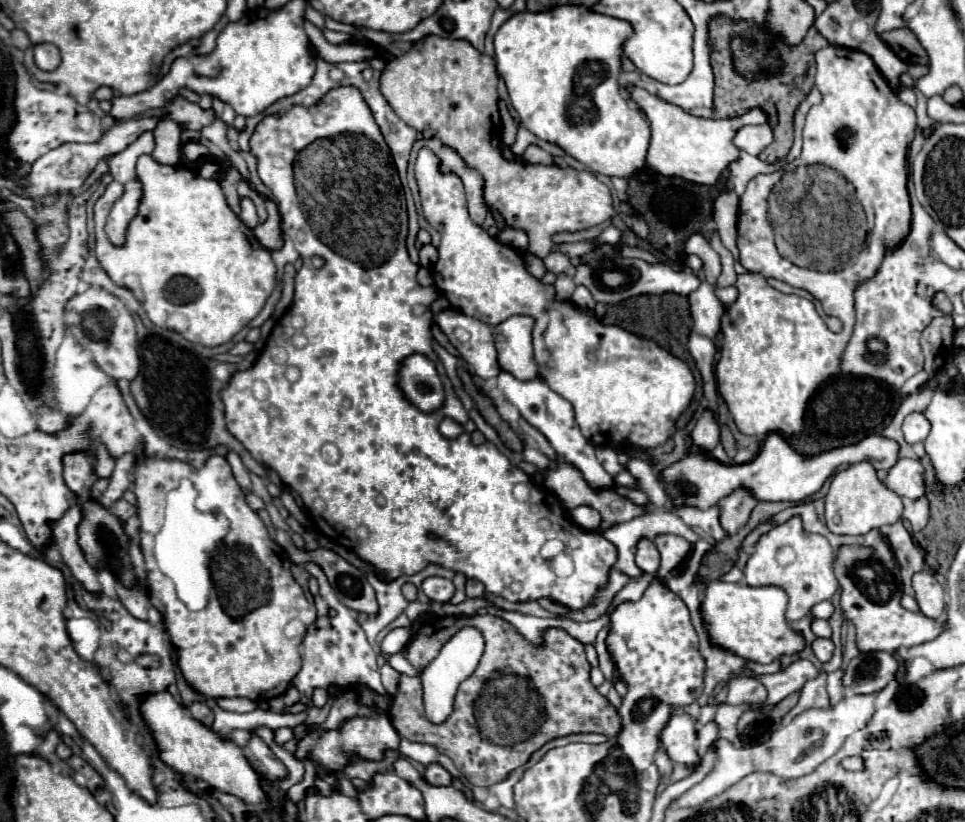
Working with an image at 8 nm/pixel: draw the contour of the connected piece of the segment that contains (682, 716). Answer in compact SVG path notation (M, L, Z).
M674 711L668 725L660 733L660 741L674 763L688 765L690 769L696 769L700 765L700 757L696 751L694 719L688 713Z

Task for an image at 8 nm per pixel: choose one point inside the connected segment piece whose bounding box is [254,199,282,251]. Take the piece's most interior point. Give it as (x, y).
(268, 233)

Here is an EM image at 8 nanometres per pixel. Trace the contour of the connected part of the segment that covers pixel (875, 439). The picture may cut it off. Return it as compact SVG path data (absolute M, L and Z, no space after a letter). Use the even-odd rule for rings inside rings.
M770 433L762 445L762 451L756 455L754 461L742 463L742 465L724 465L710 457L708 453L690 453L678 463L670 465L668 469L662 471L662 481L666 485L666 491L670 493L674 503L686 501L688 505L694 505L698 509L708 509L716 505L720 499L730 495L736 487L746 487L748 491L754 493L760 501L804 501L816 491L822 489L824 481L842 465L842 463L860 463L860 461L882 461L882 469L890 469L898 461L898 451L900 445L894 439L882 437L882 435L868 435L860 443L854 443L832 451L824 451L818 455L802 455L798 453L780 433ZM684 479L686 483L698 487L698 495L684 497L676 481Z

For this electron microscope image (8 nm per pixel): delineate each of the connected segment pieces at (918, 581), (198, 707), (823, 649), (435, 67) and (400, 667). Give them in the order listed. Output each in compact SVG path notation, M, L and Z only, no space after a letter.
M920 571L912 577L912 587L916 591L920 611L930 619L938 619L944 613L944 589L938 579L932 573Z
M192 703L192 705L188 705L188 709L190 709L190 715L194 719L198 719L200 723L204 723L206 727L212 727L214 713L212 713L212 709L208 705L204 705L204 703Z
M816 639L814 645L812 645L812 649L814 649L814 655L816 655L822 663L826 663L826 661L830 661L830 657L832 657L832 653L834 653L834 643L832 643L830 639Z
M426 35L416 41L408 53L400 57L392 57L386 63L386 69L380 75L380 91L396 111L396 115L426 139L438 137L444 145L454 147L458 155L466 161L468 167L474 167L484 177L484 199L486 203L498 211L508 227L522 229L530 237L528 251L538 255L540 259L552 251L552 235L562 231L580 231L594 227L614 215L610 189L600 183L588 171L576 171L572 167L558 165L530 165L530 163L514 163L506 161L500 155L500 113L498 113L498 75L496 63L492 57L480 53L464 39L444 39L436 35Z
M394 653L394 655L390 655L390 657L388 657L388 663L390 663L396 671L400 671L400 673L404 673L404 675L414 675L414 673L416 673L414 667L410 667L408 659L404 657L404 653Z

